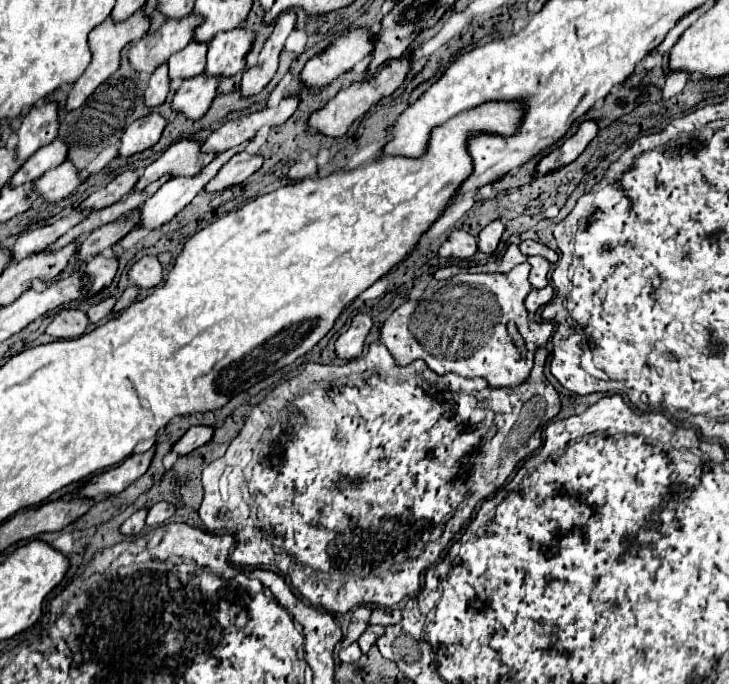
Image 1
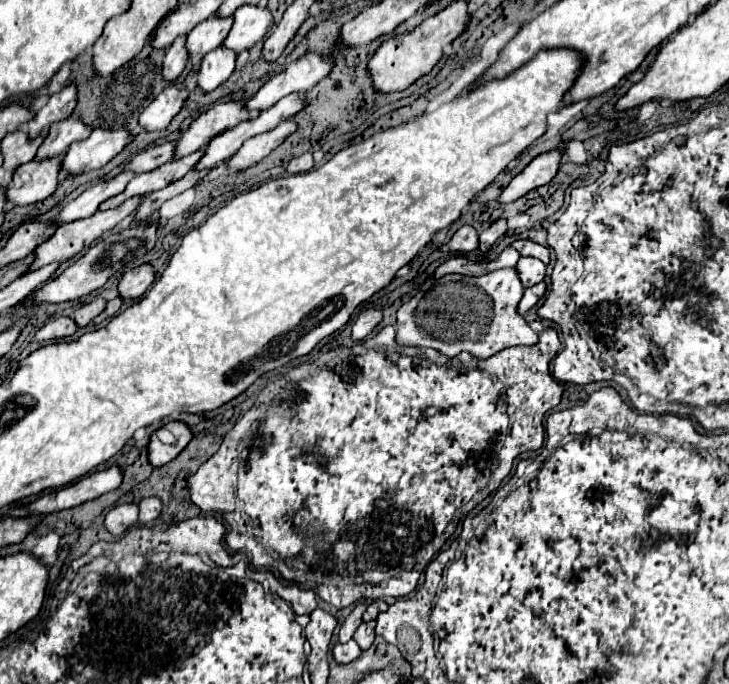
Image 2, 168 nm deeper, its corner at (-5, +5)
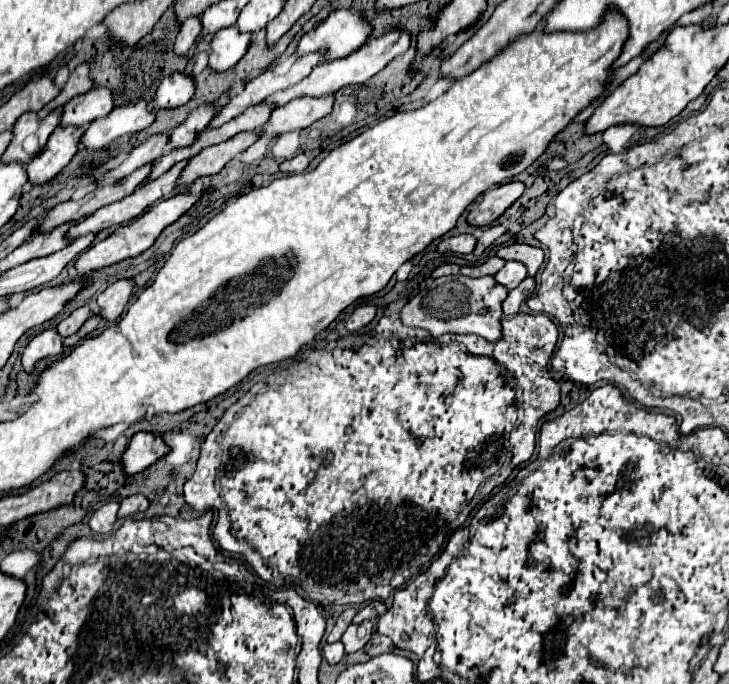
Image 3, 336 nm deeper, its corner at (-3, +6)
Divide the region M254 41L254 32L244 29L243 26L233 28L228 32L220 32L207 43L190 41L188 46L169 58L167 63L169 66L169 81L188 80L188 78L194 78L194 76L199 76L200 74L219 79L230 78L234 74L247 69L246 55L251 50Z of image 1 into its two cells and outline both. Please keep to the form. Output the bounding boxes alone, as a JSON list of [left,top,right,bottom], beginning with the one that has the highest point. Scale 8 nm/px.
[[203,26,255,78],[167,42,207,82]]

